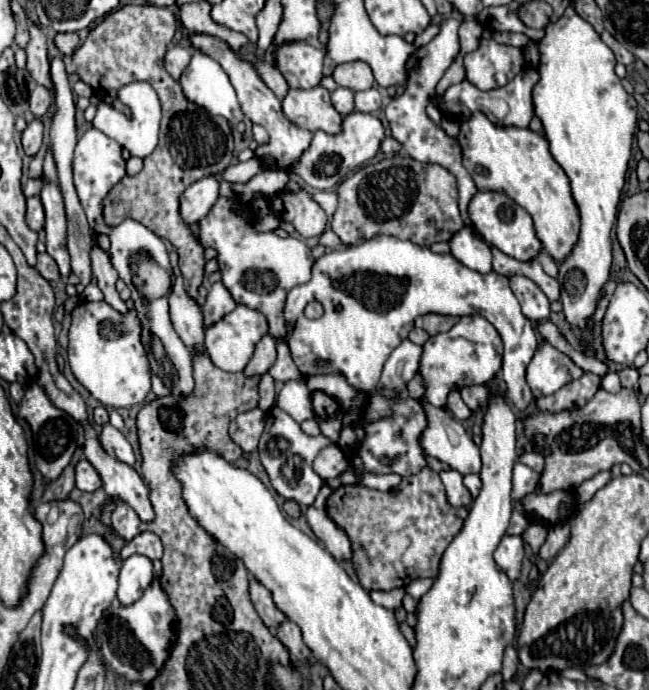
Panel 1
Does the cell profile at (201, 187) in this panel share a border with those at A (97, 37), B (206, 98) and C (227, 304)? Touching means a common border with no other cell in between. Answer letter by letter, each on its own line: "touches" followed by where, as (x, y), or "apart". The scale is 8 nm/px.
A: touches (184, 191)
B: apart
C: apart

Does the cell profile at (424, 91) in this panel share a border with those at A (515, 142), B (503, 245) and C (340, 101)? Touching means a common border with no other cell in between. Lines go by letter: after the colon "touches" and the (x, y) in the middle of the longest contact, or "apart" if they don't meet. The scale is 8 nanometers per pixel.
A: touches (464, 165)
B: touches (468, 205)
C: apart

